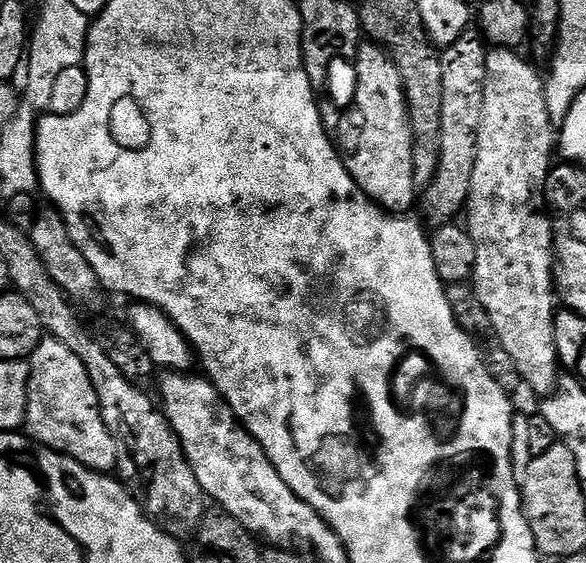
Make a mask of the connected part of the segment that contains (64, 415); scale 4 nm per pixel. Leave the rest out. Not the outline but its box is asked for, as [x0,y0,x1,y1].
[26,338,118,474]

